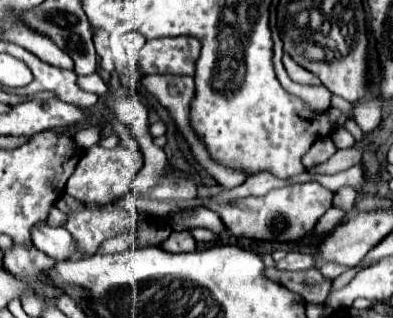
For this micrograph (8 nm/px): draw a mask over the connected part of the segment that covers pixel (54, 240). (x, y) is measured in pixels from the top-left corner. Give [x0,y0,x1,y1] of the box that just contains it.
[31,223,77,261]

